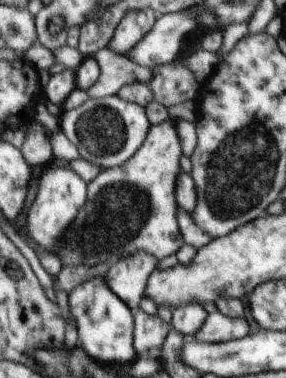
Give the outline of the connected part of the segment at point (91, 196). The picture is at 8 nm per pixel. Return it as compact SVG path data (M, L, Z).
M168 119L160 125L153 125L148 135L147 142L127 163L112 168L104 168L88 184L88 200L79 215L76 215L75 222L68 231L64 233L64 238L60 239L56 247L56 255L60 257L63 267L78 267L87 265L88 267L99 265L100 263L114 262L128 255L137 252L146 252L154 255L156 259L164 259L175 255L185 247L186 241L179 225L179 204L176 201L176 181L180 178L182 167L180 167L182 155L182 143L176 131L174 121Z

